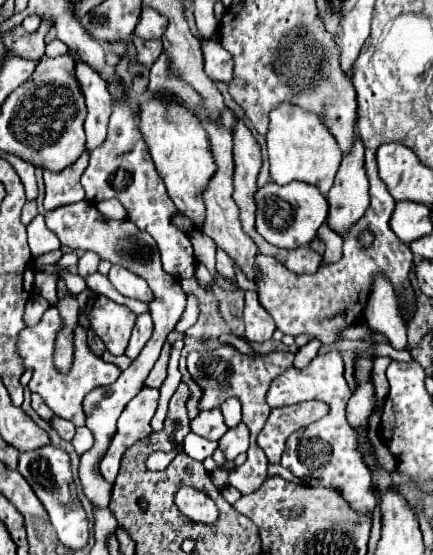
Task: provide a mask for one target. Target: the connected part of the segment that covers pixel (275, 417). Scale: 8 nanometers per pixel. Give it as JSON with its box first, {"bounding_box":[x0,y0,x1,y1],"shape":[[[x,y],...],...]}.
{"bounding_box":[258,400,328,462],"shape":[[[316,400],[274,408],[270,412],[270,418],[266,420],[266,426],[258,436],[258,444],[262,446],[270,462],[280,462],[286,438],[292,432],[310,426],[312,422],[320,420],[326,414],[328,414],[328,404]]]}

